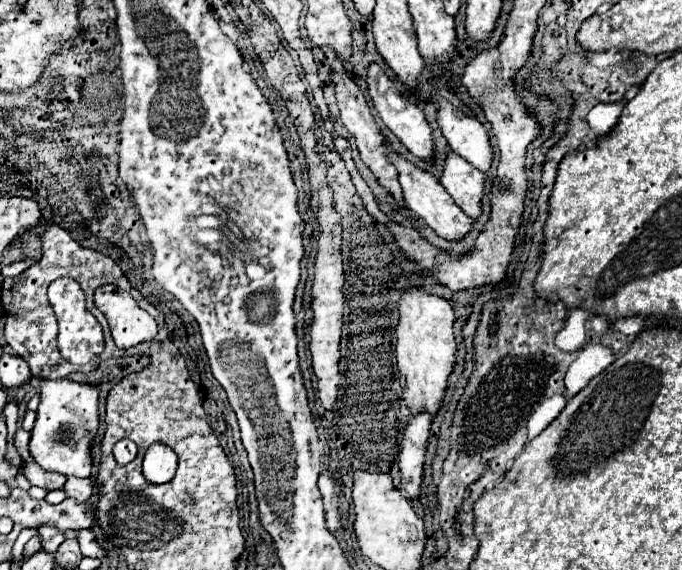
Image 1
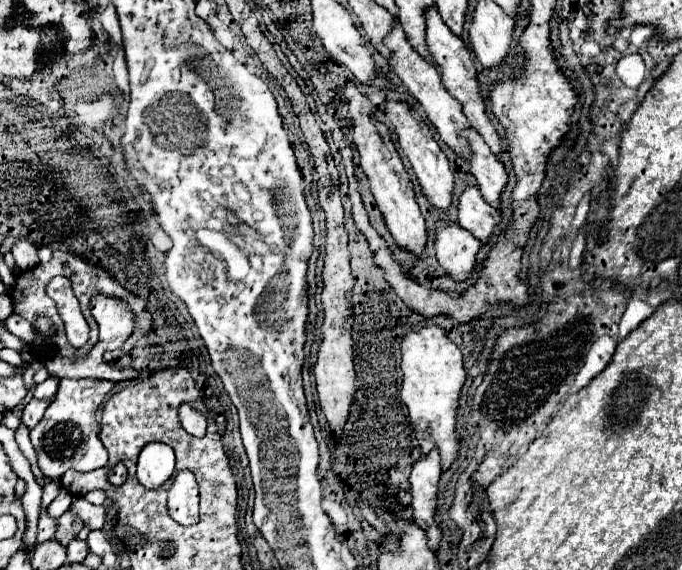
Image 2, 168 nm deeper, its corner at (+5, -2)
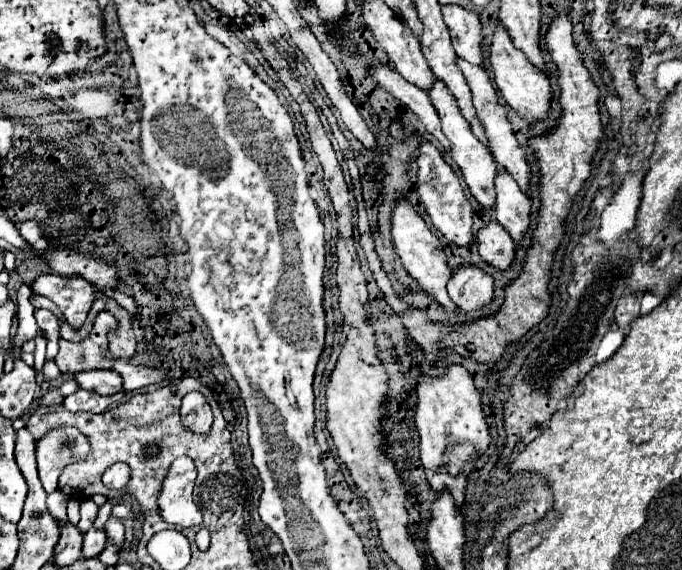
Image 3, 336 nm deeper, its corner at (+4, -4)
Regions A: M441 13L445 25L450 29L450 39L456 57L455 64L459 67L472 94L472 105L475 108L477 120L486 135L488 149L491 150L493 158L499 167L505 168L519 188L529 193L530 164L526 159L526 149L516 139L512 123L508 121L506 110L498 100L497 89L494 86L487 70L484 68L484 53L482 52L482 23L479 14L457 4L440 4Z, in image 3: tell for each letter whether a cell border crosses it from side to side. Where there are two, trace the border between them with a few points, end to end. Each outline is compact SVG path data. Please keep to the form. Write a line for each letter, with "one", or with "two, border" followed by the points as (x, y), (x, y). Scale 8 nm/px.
A: two, border (458, 57), (460, 56), (473, 64), (483, 66)

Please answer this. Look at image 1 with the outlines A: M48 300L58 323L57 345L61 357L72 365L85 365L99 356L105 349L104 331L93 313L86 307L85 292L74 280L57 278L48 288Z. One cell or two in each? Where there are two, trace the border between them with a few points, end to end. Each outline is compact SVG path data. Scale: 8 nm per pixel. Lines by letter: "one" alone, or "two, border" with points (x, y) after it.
A: one

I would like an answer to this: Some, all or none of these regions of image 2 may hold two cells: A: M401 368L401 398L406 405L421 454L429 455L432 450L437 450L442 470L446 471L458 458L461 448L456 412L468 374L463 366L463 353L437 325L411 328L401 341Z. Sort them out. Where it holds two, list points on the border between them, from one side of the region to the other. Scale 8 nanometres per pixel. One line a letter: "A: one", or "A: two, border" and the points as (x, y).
A: one

